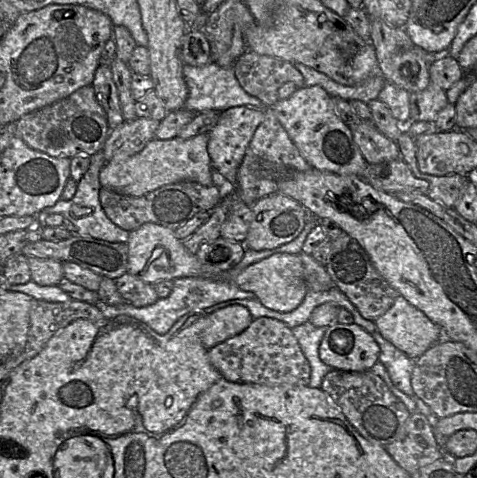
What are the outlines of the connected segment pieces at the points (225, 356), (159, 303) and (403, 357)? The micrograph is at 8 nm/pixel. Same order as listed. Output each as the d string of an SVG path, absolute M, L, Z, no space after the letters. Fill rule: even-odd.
M260 317L237 334L208 350L211 365L228 381L269 386L308 386L311 368L296 337L283 322Z
M314 216L308 218L304 229L301 233L291 242L283 244L279 247L268 250L251 250L246 249L242 260L232 269L228 271L228 275L220 279L210 279L201 277L181 277L173 280L173 288L169 296L165 298L159 298L155 303L143 306L126 306L121 307L123 309L123 315L133 317L147 326L158 334L165 334L170 330L174 323L183 315L190 312L204 312L206 308L209 308L217 303L224 302L232 299L254 299L256 296L253 292L241 290L234 283L234 278L241 273L246 267L257 263L273 254L277 253L289 253L299 255L302 252L302 246L311 232L311 230L317 225L317 220Z
M377 330L370 335L380 348L379 361L385 366L393 384L406 395L413 397L411 375L414 360L385 340Z

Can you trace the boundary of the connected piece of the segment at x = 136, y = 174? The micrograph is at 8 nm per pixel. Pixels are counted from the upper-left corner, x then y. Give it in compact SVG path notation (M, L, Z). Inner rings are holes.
M209 133L190 139L175 137L168 140L153 138L142 151L122 161L109 161L99 174L101 187L121 195L140 197L161 186L178 182L197 182L203 186L213 185L212 161L207 146Z

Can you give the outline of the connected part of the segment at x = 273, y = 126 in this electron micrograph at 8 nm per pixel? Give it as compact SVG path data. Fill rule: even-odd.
M266 108L264 115L264 120L256 129L237 171L235 193L250 207L259 199L278 193L280 182L294 172L303 172L312 168L291 141L273 109Z

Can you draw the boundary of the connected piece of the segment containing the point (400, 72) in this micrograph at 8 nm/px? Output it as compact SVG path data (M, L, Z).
M370 18L370 42L372 43L379 68L379 74L385 79L386 83L391 83L401 89L406 90L409 93L419 92L424 90L430 83L429 77L429 65L424 59L423 55L426 56L427 53L423 49L414 45L408 34L403 28L392 27L386 22Z

